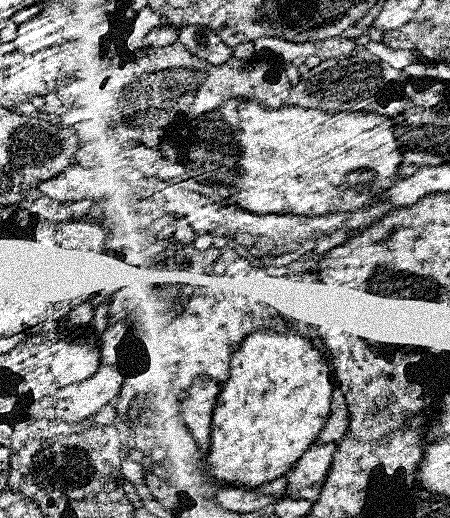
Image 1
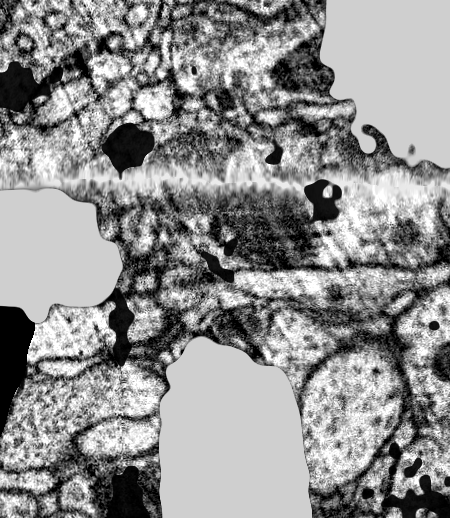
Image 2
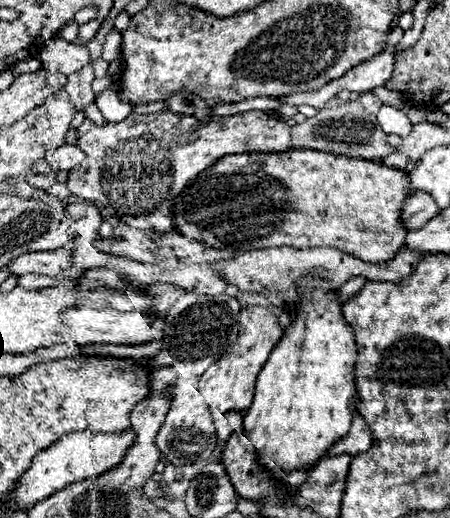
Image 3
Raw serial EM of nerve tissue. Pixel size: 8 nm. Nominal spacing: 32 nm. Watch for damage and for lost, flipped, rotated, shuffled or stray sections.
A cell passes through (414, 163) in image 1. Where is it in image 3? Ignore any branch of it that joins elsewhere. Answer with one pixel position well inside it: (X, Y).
(419, 209)

